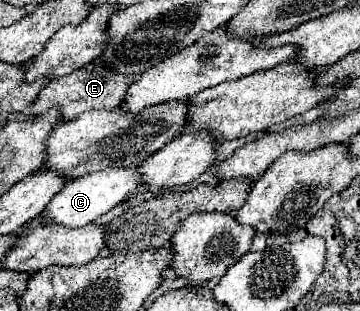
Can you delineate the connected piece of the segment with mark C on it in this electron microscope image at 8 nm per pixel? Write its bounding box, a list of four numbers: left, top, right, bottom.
[42,167,138,229]

